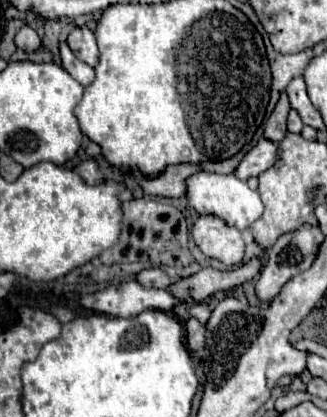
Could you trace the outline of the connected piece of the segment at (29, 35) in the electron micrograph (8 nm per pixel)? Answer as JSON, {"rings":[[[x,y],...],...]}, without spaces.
{"rings":[[[24,25],[18,35],[16,35],[16,47],[26,51],[26,53],[32,53],[32,51],[38,51],[40,49],[40,37],[36,35],[36,31],[28,25]]]}

